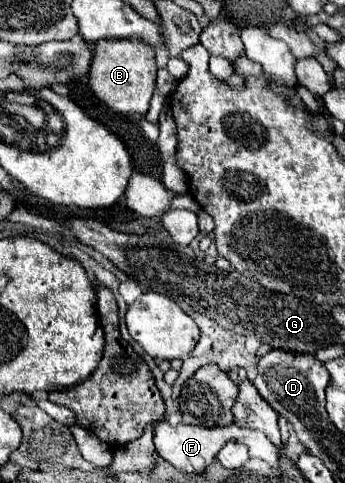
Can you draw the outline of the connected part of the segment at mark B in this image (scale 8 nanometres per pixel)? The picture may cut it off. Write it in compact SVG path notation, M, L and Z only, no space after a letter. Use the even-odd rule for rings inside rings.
M104 38L94 46L90 66L90 88L92 92L118 114L146 114L150 98L156 88L156 52L144 40L132 38Z

